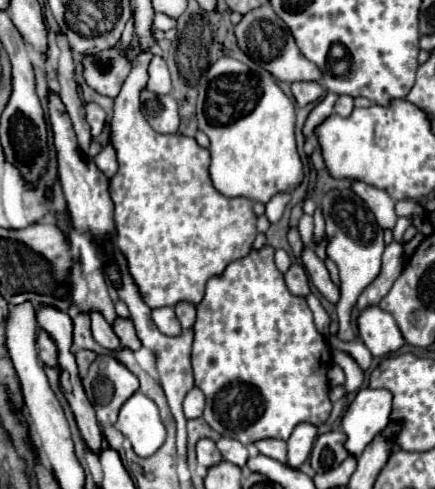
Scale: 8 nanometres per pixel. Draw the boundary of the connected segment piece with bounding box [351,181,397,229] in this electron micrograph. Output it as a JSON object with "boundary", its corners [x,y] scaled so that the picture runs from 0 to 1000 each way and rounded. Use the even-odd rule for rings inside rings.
{"boundary":[[[811,370],[807,387],[844,415],[844,423],[862,436],[862,448],[876,468],[903,468],[913,440],[908,440],[908,411],[876,387],[862,387],[844,374]]]}

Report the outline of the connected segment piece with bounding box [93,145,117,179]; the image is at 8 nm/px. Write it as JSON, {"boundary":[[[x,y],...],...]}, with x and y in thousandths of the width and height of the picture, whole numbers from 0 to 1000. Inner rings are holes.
{"boundary":[[[246,297],[223,321],[214,321],[218,337],[255,366],[269,350],[269,325],[264,325],[264,309],[255,309],[255,297]]]}

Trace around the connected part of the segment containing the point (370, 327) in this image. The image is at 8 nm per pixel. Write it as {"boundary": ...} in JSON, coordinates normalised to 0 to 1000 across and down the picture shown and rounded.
{"boundary":[[[853,624],[853,628],[839,628],[839,632],[825,636],[821,673],[825,673],[825,693],[848,710],[848,718],[853,718],[862,730],[894,726],[894,722],[913,718],[913,714],[926,706],[926,685],[917,685],[917,669],[913,669],[903,644],[899,644],[894,636],[871,632],[867,624]]]}

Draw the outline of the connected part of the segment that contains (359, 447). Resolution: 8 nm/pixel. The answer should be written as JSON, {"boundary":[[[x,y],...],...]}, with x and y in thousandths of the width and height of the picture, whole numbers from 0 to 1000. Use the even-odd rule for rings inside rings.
{"boundary":[[[825,796],[811,824],[784,857],[784,877],[798,890],[793,918],[825,935],[834,918],[894,869],[903,808],[890,796]]]}

